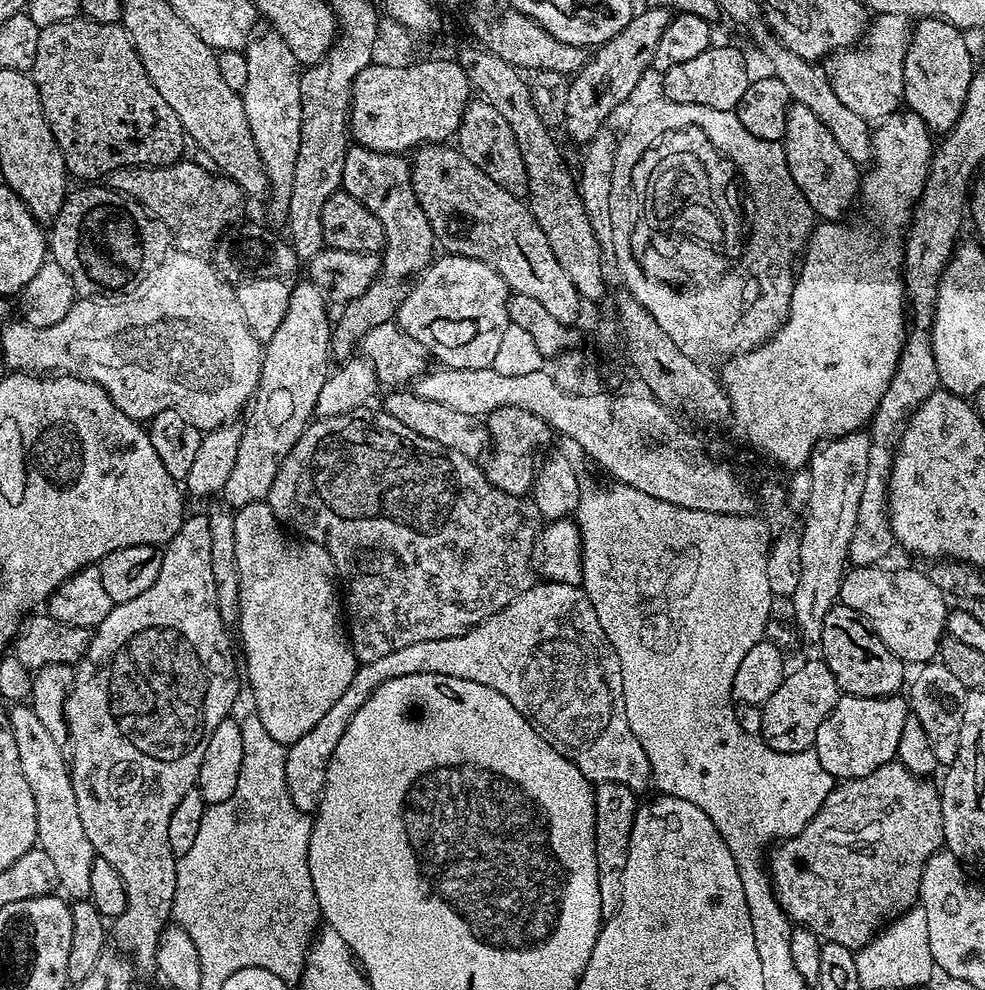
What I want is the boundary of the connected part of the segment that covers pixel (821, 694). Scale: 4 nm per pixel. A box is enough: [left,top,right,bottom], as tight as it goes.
[758,658,842,752]

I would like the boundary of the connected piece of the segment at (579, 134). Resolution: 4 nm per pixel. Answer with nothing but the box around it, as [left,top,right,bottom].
[562,7,670,146]

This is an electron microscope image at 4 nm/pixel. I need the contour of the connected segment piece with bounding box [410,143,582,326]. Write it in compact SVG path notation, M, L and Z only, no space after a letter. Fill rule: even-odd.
M447 143L415 149L410 163L412 189L445 253L486 262L515 295L538 298L554 318L575 325L582 305L580 291L554 256L542 226L538 226L534 214L517 193L499 188L460 153L459 147Z

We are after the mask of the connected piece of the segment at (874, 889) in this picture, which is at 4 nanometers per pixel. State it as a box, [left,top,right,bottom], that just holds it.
[770,762,944,950]

